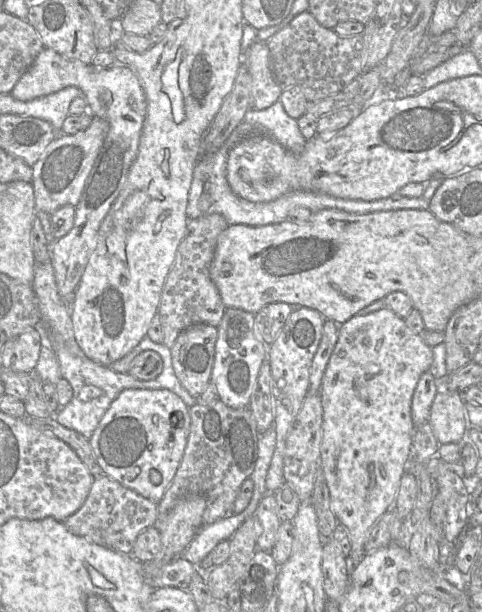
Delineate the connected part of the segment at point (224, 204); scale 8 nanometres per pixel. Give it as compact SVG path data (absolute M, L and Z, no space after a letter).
M222 146L219 149L216 149L210 153L204 153L202 157L199 159L198 163L194 168L193 179L192 179L192 183L188 195L188 203L186 208L186 214L188 219L195 219L204 215L216 213L222 215L226 219L228 225L242 224L251 227L259 227L259 226L275 224L275 221L277 224L282 222L280 220L284 220L284 221L287 220L288 218L287 214L292 209L297 207L296 203L298 203L298 199L288 198L287 196L290 195L290 193L317 193L314 191L292 191L269 202L250 202L248 200L245 200L239 197L237 194L235 194L227 182L226 162L227 162L228 153L229 150L227 150L226 147Z

